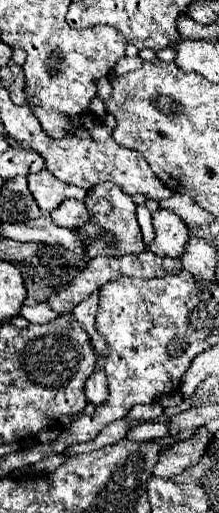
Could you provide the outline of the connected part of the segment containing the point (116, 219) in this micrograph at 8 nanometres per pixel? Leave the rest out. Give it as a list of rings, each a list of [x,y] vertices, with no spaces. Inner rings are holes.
[[[103,182],[99,186],[93,186],[91,194],[87,196],[87,202],[91,202],[91,220],[77,230],[77,234],[83,234],[83,238],[91,238],[91,246],[87,246],[91,258],[95,256],[121,256],[121,254],[139,254],[145,250],[145,244],[141,240],[141,230],[135,218],[135,202],[129,194],[119,190],[113,182]],[[111,232],[115,238],[115,246],[107,246],[107,242],[99,242],[99,234]]]

